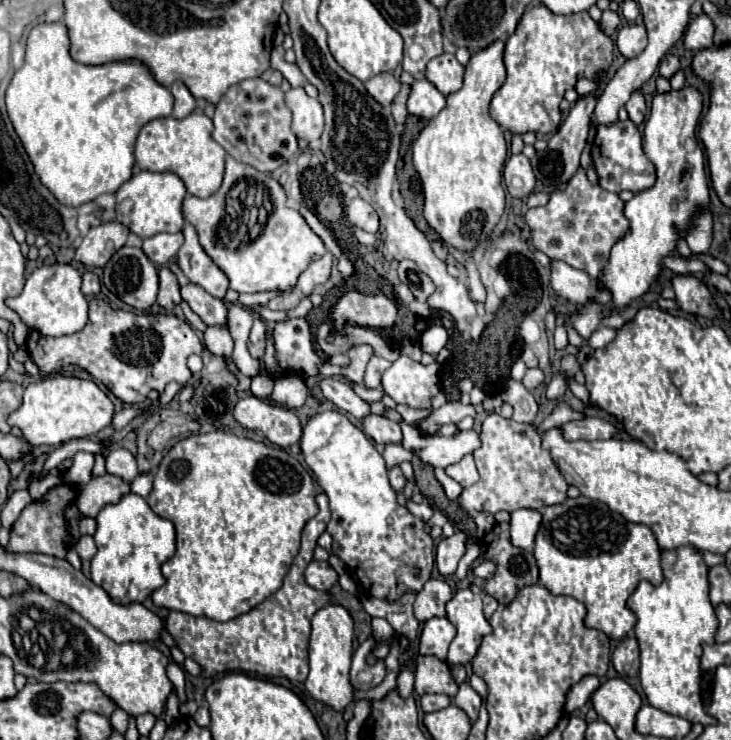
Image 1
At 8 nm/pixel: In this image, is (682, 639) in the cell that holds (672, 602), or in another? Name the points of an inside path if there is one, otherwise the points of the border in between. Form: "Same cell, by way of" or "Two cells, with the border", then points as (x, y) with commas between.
Same cell, by way of (677, 622)

